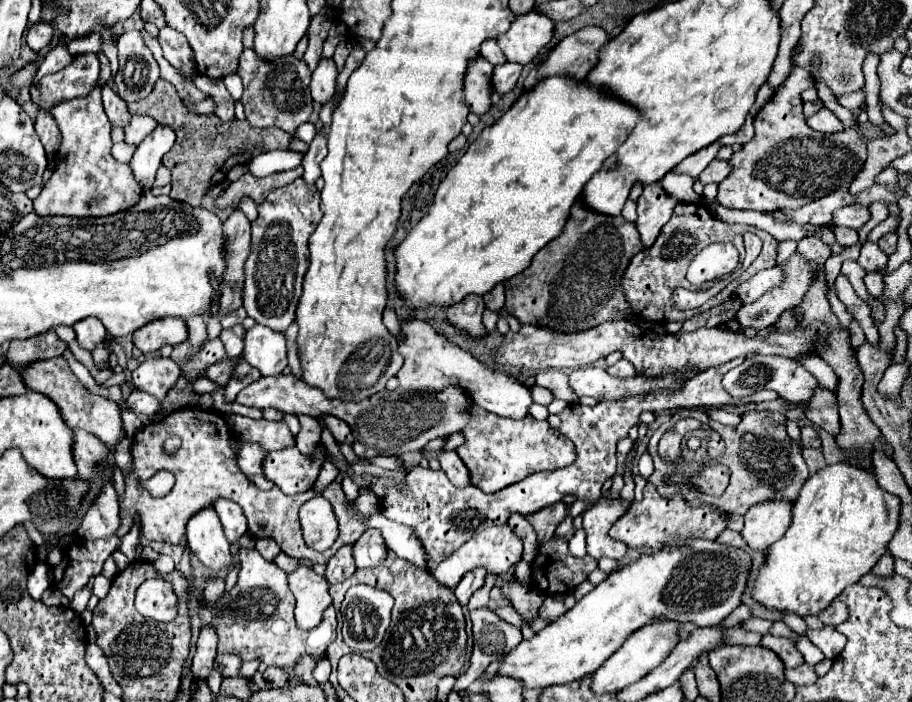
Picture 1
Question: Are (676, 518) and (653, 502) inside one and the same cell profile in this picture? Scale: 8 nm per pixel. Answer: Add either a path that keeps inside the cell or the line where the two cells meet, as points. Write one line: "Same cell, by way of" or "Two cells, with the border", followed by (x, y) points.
Same cell, by way of (667, 516)

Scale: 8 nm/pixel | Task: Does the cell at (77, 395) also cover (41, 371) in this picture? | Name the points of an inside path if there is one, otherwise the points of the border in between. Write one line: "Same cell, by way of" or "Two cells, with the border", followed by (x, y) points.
Same cell, by way of (56, 391)

